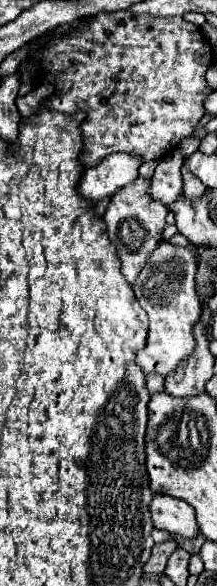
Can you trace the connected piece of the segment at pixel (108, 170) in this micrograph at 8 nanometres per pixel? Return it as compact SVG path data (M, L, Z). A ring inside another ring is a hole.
M123 152L111 154L97 166L85 170L79 184L79 192L83 192L85 198L97 204L105 196L107 198L113 196L113 192L117 192L125 184L131 184L139 176L141 164L143 164L141 156L131 156Z

